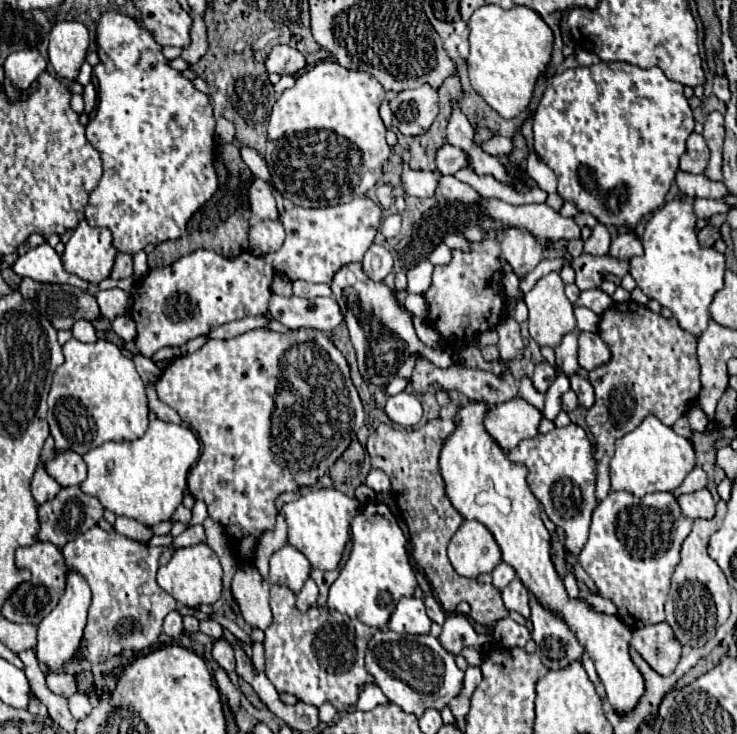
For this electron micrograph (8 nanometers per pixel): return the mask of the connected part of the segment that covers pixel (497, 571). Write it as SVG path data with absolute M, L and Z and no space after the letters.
M500 564L500 566L496 566L494 568L494 572L492 572L492 586L496 588L496 590L504 590L512 580L516 578L516 572L514 572L514 568L512 566L508 566L508 564Z

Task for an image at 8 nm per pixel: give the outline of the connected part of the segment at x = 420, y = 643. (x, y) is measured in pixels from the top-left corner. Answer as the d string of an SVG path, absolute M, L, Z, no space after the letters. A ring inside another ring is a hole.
M376 630L366 648L366 668L390 702L416 716L422 716L426 708L442 710L448 706L460 692L464 680L464 672L456 666L454 654L444 650L438 638L430 634L414 636L396 634L392 630Z

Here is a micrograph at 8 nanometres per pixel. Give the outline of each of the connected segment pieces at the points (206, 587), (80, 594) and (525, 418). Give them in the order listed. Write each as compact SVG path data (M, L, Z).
M194 544L188 548L178 548L172 560L158 570L158 584L170 596L174 596L184 606L214 604L222 594L222 566L216 552L208 544Z
M68 572L66 578L66 592L60 598L58 606L42 618L42 622L38 624L38 644L36 644L36 658L42 666L46 666L48 670L60 670L68 660L74 658L80 640L82 640L82 632L86 626L86 612L90 606L90 588L84 582L84 578L76 572Z
M512 398L490 406L484 416L484 428L502 450L512 450L520 440L534 438L542 412L522 398Z

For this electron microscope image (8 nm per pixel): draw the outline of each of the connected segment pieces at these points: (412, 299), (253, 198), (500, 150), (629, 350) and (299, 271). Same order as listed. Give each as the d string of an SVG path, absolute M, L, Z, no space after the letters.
M408 294L404 304L408 311L417 317L426 320L426 316L428 316L428 306L422 295Z
M256 178L250 186L250 208L260 220L278 220L278 206L272 190L260 178Z
M492 136L488 142L482 144L482 148L492 154L492 156L498 156L498 154L510 154L512 152L512 138L506 138L506 136Z
M622 302L612 304L608 312L600 318L600 338L608 344L612 358L608 364L598 366L590 372L590 382L596 392L596 402L586 414L586 424L596 440L596 452L594 458L598 460L598 478L596 478L596 498L604 500L610 492L610 476L608 476L608 464L614 456L614 442L634 430L646 416L656 416L666 426L672 426L684 412L688 410L688 404L698 396L700 392L700 378L698 378L698 360L696 360L696 338L682 330L674 318L666 320L664 316L648 310L646 306L640 306L636 302Z
M358 196L356 200L348 204L338 204L332 208L288 208L282 214L282 224L286 230L286 240L278 252L264 254L264 256L254 256L252 252L242 252L236 258L224 258L216 254L214 250L196 250L190 252L178 260L174 260L168 266L152 268L144 278L142 284L136 288L132 294L134 304L132 304L132 318L136 320L136 348L142 356L150 358L156 350L164 346L182 346L188 340L210 334L214 328L240 320L246 316L262 316L268 308L268 300L272 296L272 280L274 274L284 272L292 282L294 280L306 280L306 282L324 282L330 284L332 276L350 262L360 262L364 252L370 248L374 242L374 236L380 228L382 220L382 210L376 202L372 202L366 196Z

